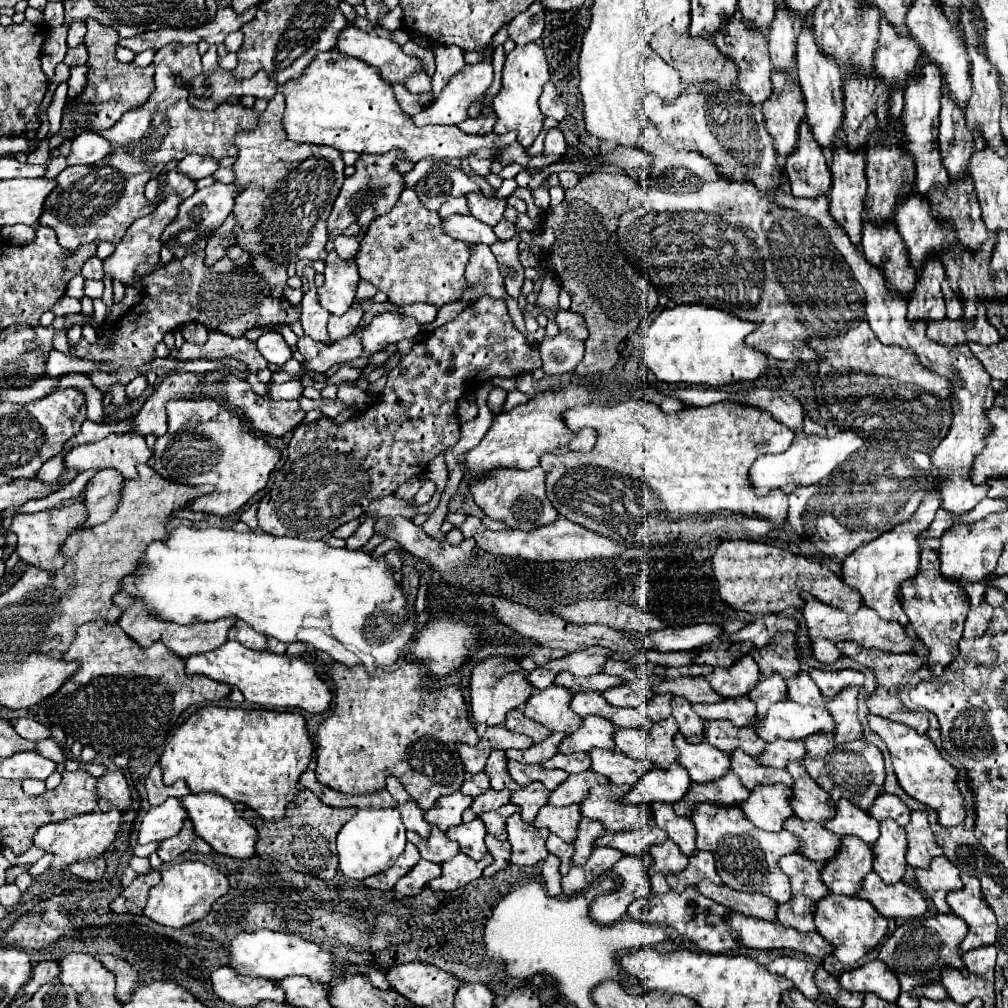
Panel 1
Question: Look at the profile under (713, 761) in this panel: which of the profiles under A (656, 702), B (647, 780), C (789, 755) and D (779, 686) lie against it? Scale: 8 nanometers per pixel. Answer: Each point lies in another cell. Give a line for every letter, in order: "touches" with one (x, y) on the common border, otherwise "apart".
A: apart
B: touches (687, 772)
C: apart
D: apart

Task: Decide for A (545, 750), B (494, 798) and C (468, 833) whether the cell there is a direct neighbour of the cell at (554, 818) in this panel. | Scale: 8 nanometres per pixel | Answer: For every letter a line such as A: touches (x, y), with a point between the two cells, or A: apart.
A: apart
B: apart
C: apart

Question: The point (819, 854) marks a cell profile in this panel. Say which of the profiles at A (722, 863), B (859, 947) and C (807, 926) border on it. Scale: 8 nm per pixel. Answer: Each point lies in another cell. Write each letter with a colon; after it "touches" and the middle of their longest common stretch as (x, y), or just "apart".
A: touches (795, 836)
B: apart
C: touches (811, 858)

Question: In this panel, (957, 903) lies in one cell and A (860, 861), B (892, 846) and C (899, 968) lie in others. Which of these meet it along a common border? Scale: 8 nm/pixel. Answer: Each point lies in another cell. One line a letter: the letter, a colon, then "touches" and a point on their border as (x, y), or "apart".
A: apart
B: apart
C: touches (966, 927)

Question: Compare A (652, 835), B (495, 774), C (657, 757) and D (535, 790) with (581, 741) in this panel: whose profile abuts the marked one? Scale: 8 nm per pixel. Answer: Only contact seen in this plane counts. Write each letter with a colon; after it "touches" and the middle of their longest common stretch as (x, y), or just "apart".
A: apart
B: apart
C: touches (613, 739)
D: apart

